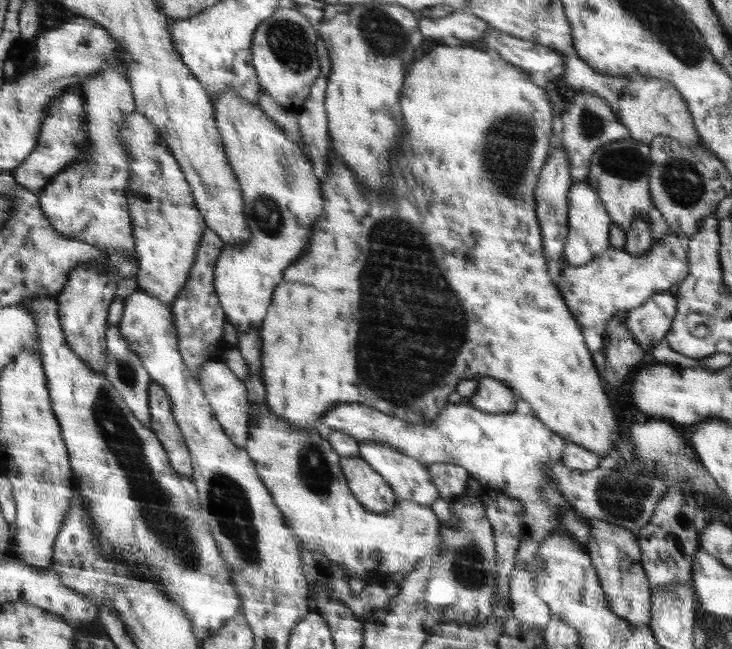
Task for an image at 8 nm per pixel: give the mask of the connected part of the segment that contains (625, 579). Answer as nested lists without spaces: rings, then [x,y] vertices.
[[[587,518],[590,524],[587,549],[591,555],[591,563],[595,565],[596,574],[603,585],[604,596],[608,607],[617,616],[625,618],[631,626],[649,626],[651,620],[651,589],[648,586],[648,576],[644,571],[642,547],[639,537],[631,529],[608,523],[597,518]]]

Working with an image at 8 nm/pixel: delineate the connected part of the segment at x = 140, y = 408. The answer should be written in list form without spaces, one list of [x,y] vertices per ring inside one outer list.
[[[111,325],[107,337],[108,369],[105,371],[107,378],[122,392],[124,401],[135,412],[135,416],[145,425],[152,428],[153,417],[151,412],[150,388],[155,382],[151,373],[144,365],[143,358],[137,354],[131,342],[124,337],[120,325]]]

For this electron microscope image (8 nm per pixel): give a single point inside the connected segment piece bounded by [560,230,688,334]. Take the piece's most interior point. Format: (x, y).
(616, 281)

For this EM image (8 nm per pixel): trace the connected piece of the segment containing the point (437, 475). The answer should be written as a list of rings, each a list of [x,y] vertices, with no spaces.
[[[436,463],[428,466],[431,482],[439,490],[440,499],[453,500],[464,493],[472,476],[466,468],[454,463]]]

